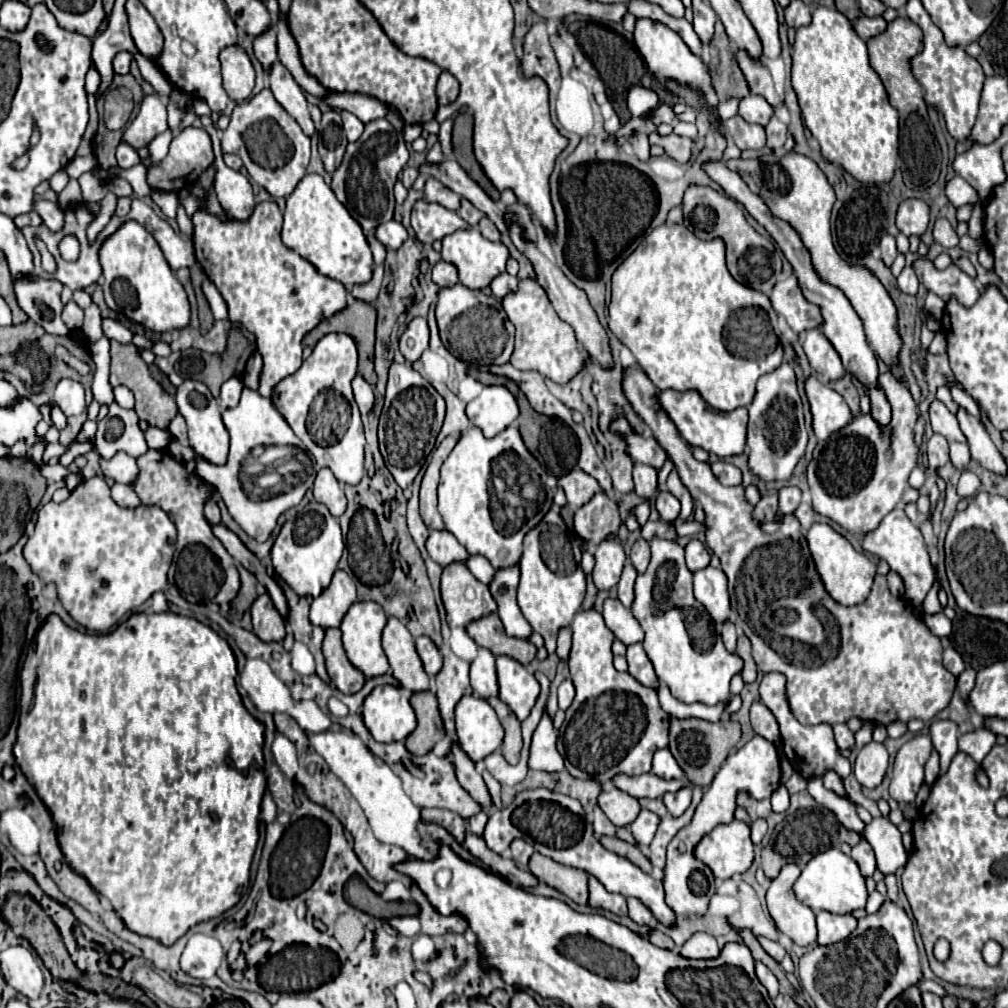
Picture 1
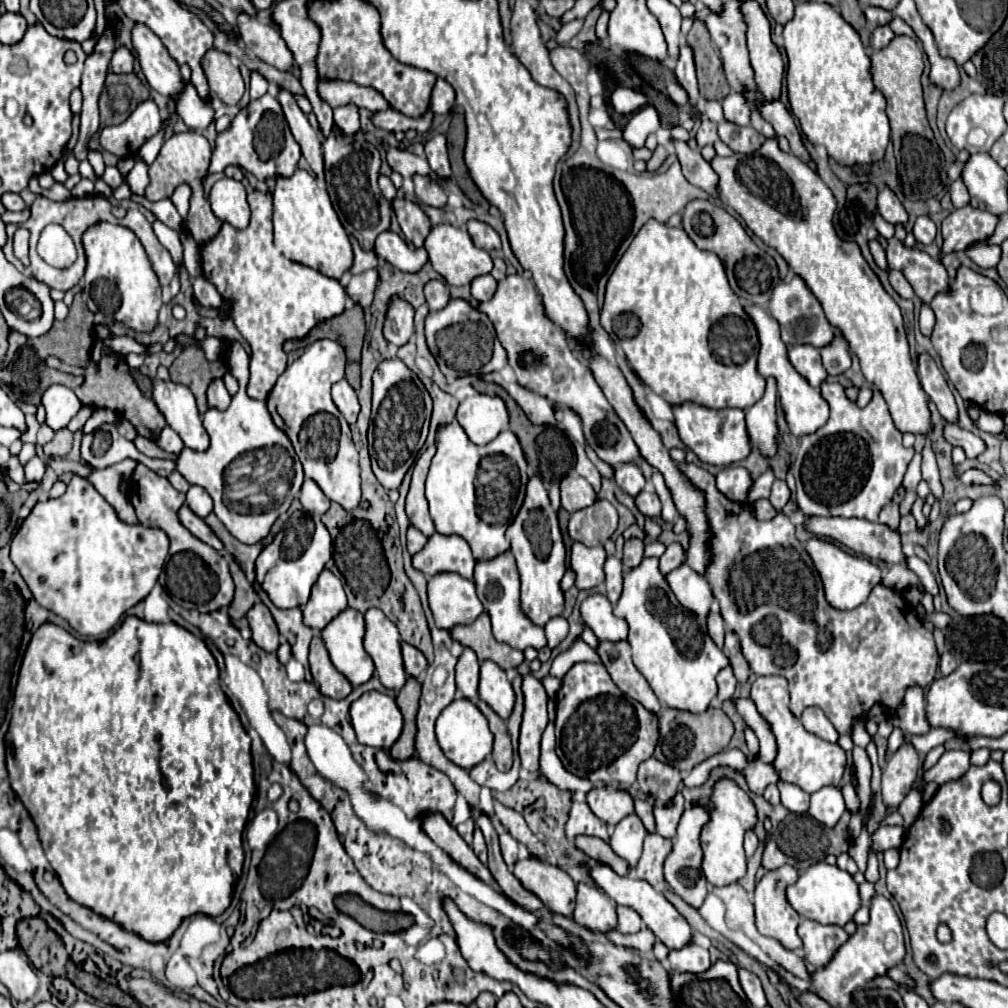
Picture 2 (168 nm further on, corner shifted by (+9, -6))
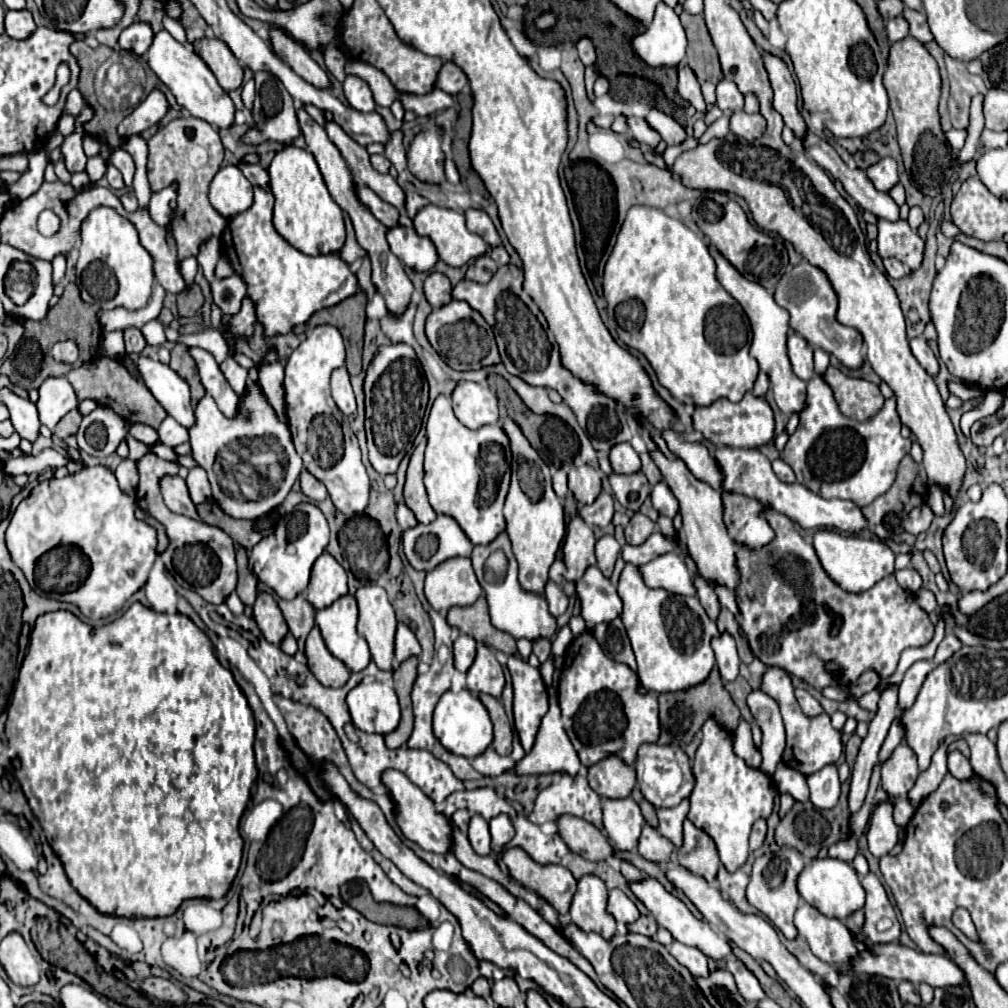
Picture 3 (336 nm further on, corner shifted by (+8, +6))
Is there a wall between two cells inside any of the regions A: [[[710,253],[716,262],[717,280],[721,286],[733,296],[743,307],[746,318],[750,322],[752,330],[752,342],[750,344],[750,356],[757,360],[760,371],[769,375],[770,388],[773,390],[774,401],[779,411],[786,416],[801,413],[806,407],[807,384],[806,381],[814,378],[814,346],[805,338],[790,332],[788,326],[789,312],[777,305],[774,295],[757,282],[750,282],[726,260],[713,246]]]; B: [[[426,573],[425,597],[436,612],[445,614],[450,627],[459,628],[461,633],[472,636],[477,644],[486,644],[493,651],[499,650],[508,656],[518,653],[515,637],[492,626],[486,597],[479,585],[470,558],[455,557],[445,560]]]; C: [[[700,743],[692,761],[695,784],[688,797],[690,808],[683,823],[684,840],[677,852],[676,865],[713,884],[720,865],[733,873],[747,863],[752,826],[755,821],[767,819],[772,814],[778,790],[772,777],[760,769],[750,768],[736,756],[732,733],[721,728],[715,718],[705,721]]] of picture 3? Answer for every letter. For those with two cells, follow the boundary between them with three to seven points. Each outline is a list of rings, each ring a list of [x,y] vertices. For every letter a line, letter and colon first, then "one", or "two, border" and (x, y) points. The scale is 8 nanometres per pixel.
A: two, border (789, 331), (785, 341), (789, 365), (805, 381)
B: two, border (482, 595), (469, 605), (454, 605), (444, 613)
C: two, border (686, 819), (702, 829), (712, 839), (720, 864)

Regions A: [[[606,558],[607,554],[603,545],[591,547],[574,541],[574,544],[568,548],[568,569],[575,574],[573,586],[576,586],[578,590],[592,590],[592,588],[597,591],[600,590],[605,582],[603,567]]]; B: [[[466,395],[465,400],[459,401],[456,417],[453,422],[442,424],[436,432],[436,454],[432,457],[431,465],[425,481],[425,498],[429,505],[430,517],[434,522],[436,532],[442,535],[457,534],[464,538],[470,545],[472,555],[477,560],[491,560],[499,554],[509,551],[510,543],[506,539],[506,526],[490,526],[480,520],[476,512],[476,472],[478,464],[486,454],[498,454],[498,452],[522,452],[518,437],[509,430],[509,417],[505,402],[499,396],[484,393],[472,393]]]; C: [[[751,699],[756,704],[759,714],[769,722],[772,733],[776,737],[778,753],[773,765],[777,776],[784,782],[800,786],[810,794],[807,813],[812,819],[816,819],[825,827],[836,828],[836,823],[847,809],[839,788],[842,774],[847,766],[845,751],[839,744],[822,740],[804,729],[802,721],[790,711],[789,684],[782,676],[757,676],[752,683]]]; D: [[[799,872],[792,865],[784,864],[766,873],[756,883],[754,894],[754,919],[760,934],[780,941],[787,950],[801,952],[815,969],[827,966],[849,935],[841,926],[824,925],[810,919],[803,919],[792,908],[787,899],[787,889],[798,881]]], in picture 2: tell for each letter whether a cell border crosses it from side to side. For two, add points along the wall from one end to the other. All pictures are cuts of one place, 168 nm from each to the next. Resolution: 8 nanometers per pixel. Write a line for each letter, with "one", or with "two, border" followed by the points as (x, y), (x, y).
A: one
B: two, border (455, 418), (465, 435), (478, 445), (485, 444), (504, 428), (507, 428)
C: two, border (838, 787), (836, 785), (824, 785), (810, 795)
D: two, border (802, 918), (798, 922), (796, 929), (802, 943), (801, 950)

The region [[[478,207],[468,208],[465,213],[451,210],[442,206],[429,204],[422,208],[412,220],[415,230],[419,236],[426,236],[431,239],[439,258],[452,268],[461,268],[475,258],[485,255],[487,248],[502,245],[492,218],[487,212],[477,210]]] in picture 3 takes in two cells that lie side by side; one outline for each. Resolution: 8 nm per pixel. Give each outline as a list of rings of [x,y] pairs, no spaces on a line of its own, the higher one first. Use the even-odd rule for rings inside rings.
[[[429,204],[422,208],[412,221],[417,234],[430,238],[437,249],[439,258],[452,268],[465,266],[475,258],[485,255],[489,248],[481,236],[467,229],[464,213],[457,212],[457,210]]]
[[[472,207],[465,211],[467,229],[481,236],[488,246],[498,247],[502,245],[501,237],[499,237],[498,231],[492,222],[493,216],[487,216],[487,212],[477,209],[478,207]]]

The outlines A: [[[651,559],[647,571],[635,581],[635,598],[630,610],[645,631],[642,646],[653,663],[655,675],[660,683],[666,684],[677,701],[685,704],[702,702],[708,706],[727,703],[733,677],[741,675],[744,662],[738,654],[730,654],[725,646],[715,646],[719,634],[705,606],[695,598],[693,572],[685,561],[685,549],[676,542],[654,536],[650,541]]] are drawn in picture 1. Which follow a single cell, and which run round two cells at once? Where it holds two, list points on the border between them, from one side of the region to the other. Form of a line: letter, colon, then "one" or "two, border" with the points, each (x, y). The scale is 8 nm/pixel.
A: one

